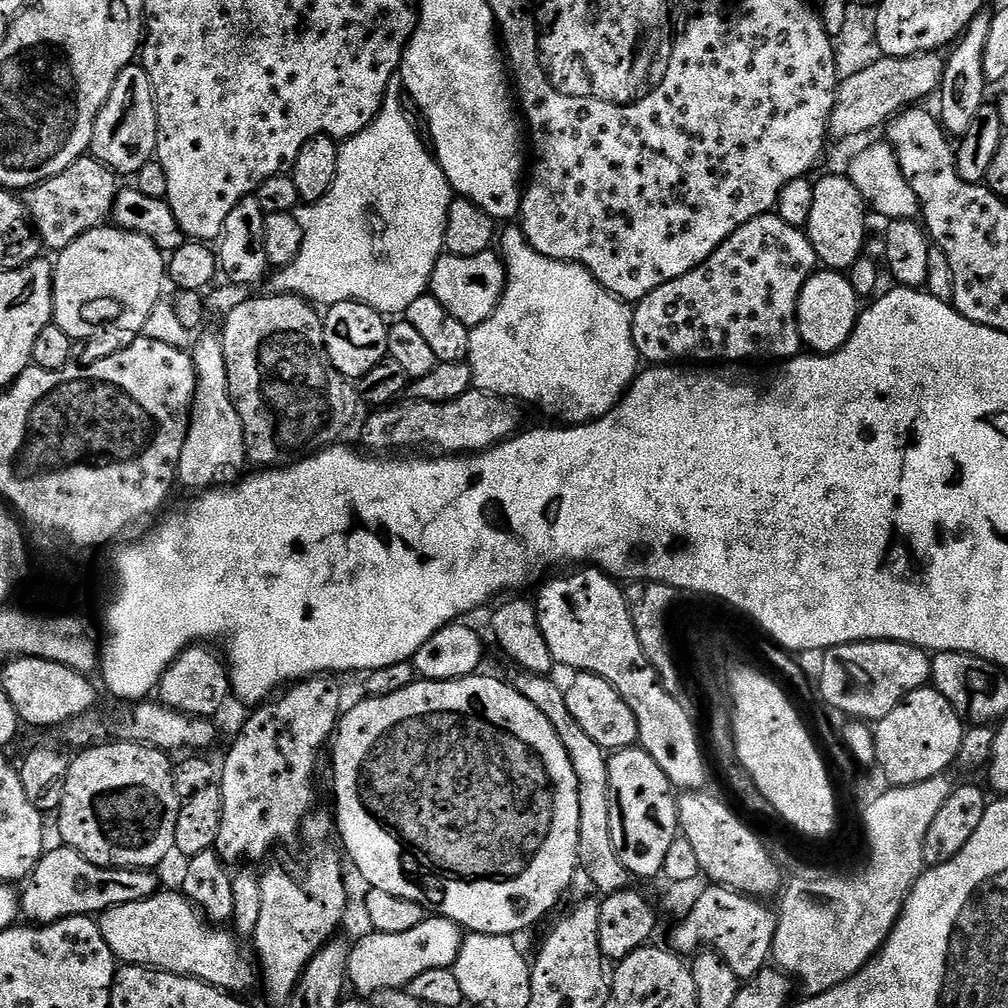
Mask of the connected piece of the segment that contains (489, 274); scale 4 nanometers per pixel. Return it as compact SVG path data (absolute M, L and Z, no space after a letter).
M496 250L473 256L444 254L431 268L430 276L432 276L430 295L438 298L438 302L442 302L442 306L446 306L446 310L450 310L450 314L454 314L458 322L462 322L471 330L477 328L479 324L484 324L486 318L490 318L500 305L504 283L508 280L508 269L505 268L503 259Z

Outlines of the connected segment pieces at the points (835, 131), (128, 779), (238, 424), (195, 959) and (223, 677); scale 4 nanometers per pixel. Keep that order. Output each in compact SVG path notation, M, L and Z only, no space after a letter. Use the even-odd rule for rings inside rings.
M939 51L920 52L916 56L885 56L853 77L841 79L836 90L836 105L828 120L833 137L844 140L863 132L883 129L893 116L909 106L919 105L927 96L935 97L940 90L945 57Z
M123 738L117 744L101 742L75 753L66 774L66 794L58 809L60 836L67 847L82 858L103 868L155 869L168 855L173 855L176 843L174 830L178 822L178 794L174 786L174 764L169 753Z
M219 335L204 336L193 348L190 355L196 371L196 389L194 390L194 402L192 403L192 417L186 434L186 443L182 446L182 456L179 458L179 470L177 479L181 487L194 489L194 492L213 487L219 480L218 476L228 478L232 472L240 471L248 462L244 431L242 430L242 418L238 418L238 410L230 398L230 378L226 374L226 354L224 342Z
M158 890L153 896L108 908L99 913L98 923L102 930L102 938L106 938L106 946L110 946L121 965L155 968L162 972L173 972L176 976L189 976L204 984L213 984L229 994L244 994L252 983L257 983L258 972L253 961L249 957L248 961L240 953L241 941L227 927L209 922L183 891Z
M197 642L180 653L173 664L168 665L160 679L158 700L167 708L173 708L175 712L187 716L216 718L216 715L223 710L228 696L230 700L231 692L232 681L225 657L221 653L219 656L207 643Z

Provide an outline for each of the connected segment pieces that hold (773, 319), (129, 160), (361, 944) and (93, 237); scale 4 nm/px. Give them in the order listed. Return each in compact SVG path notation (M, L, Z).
M775 214L746 222L746 226L734 230L706 262L682 274L682 278L658 286L658 290L638 301L632 314L632 337L641 361L652 366L668 366L673 362L691 361L688 360L691 356L697 356L700 362L783 362L801 355L796 307L802 286L806 286L817 268L814 246L808 240L807 231L782 222Z
M133 62L118 74L106 106L94 122L91 155L121 177L131 177L142 166L153 163L156 155L156 99L150 78L139 63Z
M429 915L414 930L402 930L402 934L386 934L375 930L351 945L348 953L347 983L357 988L359 995L368 998L371 992L404 990L408 983L426 970L452 968L465 940L460 925L444 916Z
M101 226L74 238L57 256L52 269L52 318L74 342L92 340L115 324L120 332L136 332L147 326L164 284L166 288L166 256L150 238L125 228Z

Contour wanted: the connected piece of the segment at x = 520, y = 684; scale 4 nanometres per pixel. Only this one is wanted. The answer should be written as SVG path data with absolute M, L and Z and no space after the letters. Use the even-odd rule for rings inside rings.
M520 674L514 680L521 694L546 718L550 718L550 726L562 738L562 746L566 746L566 754L570 758L570 766L574 766L574 778L578 778L578 868L581 873L588 875L588 880L600 891L609 896L615 892L625 891L629 887L630 873L618 858L614 850L614 838L610 834L610 770L608 769L609 753L570 714L570 706L566 706L564 688L556 685L548 676L529 676Z

